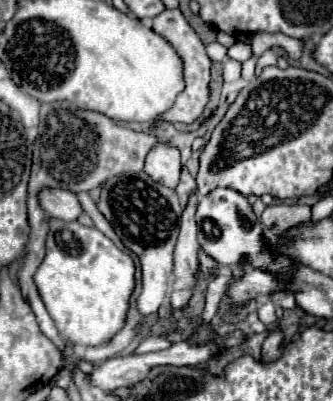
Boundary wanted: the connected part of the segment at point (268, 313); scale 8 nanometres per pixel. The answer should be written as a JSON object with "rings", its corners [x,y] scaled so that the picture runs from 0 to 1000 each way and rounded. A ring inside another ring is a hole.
{"rings":[[[799,751],[775,766],[775,791],[793,810],[817,810],[829,805],[829,766],[817,761],[817,751]]]}

